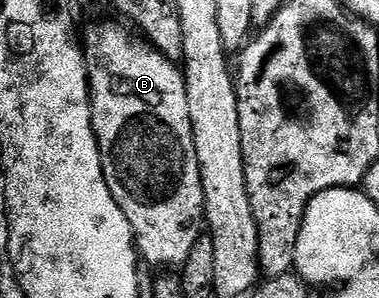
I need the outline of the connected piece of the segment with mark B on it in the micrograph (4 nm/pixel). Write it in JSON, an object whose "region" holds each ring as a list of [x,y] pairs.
{"region":[[[97,22],[89,31],[83,34],[83,53],[85,64],[89,72],[89,103],[91,104],[91,120],[93,131],[99,144],[101,163],[103,164],[103,176],[107,180],[107,188],[111,188],[111,196],[115,196],[115,204],[127,216],[127,220],[133,229],[133,237],[137,243],[137,252],[142,259],[145,258],[153,266],[165,266],[161,268],[180,268],[185,265],[187,256],[191,256],[191,248],[199,240],[205,226],[205,201],[203,200],[203,184],[199,176],[199,160],[195,152],[195,140],[193,139],[193,125],[191,124],[191,112],[187,108],[187,88],[182,67],[176,61],[161,54],[153,45],[150,45],[144,37],[138,36],[128,25],[117,22]]]}

